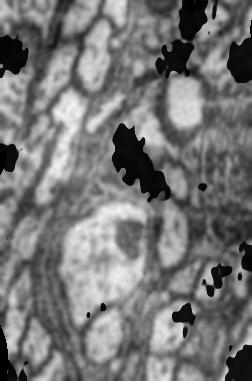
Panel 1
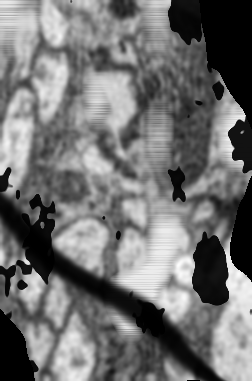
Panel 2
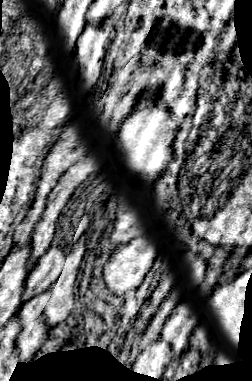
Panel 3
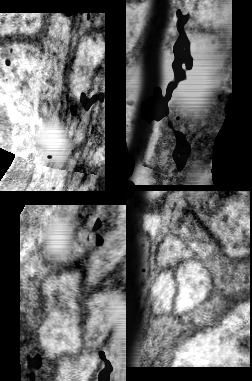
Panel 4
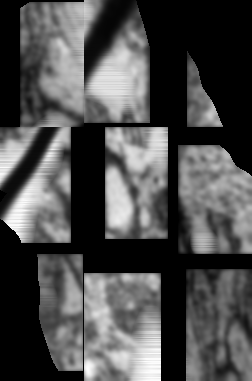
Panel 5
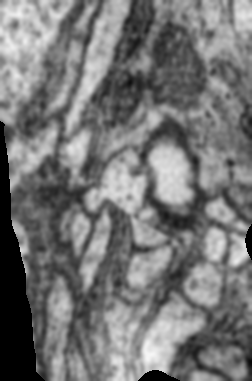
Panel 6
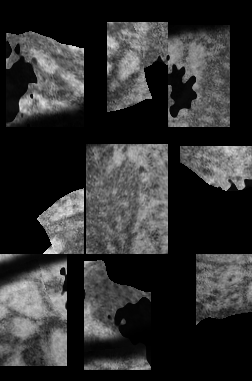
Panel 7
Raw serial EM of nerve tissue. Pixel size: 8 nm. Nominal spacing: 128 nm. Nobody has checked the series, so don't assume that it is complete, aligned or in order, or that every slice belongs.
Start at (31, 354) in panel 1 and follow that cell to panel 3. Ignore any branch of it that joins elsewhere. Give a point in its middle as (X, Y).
(51, 267)

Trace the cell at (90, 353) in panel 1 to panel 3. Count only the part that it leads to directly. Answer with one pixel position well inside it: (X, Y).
(127, 267)

